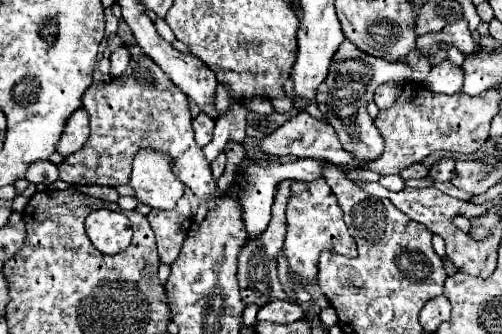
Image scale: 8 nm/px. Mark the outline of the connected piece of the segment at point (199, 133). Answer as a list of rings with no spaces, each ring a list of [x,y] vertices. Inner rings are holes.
[[[200,113],[194,121],[192,121],[192,127],[194,127],[194,133],[196,133],[196,143],[200,147],[208,145],[212,141],[212,131],[214,131],[214,119],[210,115],[204,115]]]

